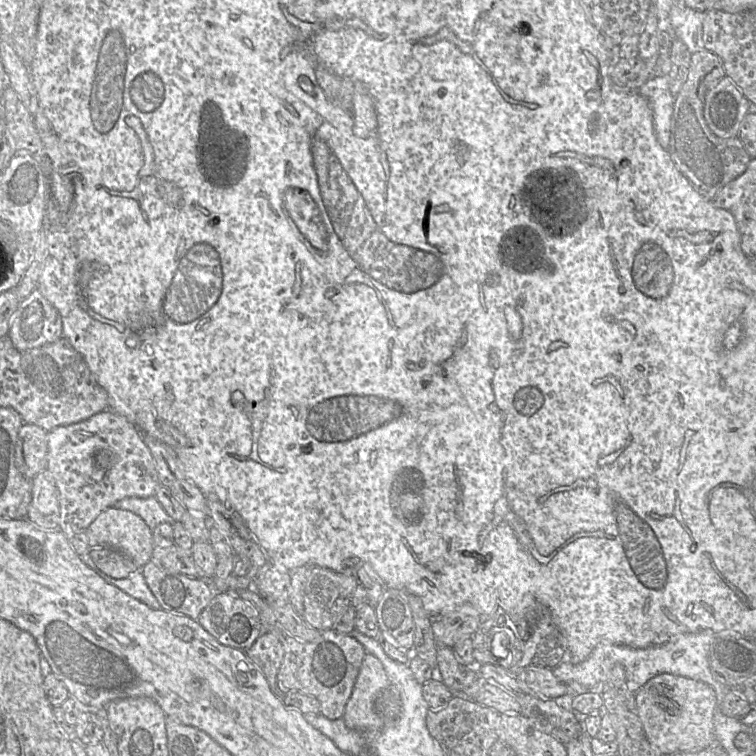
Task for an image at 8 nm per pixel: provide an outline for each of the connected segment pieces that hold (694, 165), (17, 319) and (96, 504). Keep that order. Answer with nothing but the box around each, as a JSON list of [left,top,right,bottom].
[[668,50,752,201],[7,288,62,351],[48,410,160,536]]

